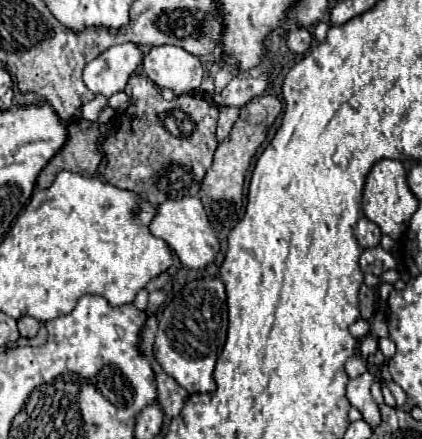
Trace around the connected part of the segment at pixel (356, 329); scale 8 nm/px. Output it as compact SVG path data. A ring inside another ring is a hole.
M358 318L358 320L350 326L350 334L352 334L356 340L364 338L364 336L368 334L368 330L370 330L370 322L364 320L364 318Z

